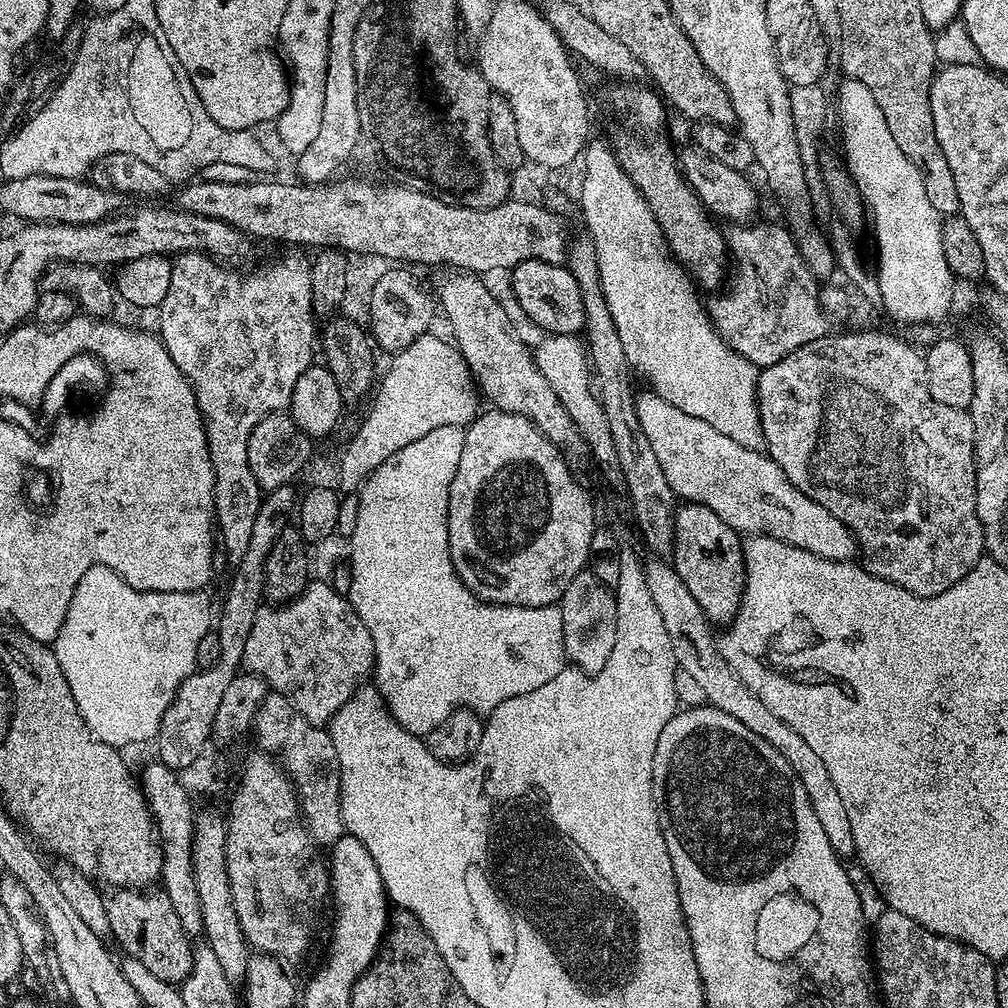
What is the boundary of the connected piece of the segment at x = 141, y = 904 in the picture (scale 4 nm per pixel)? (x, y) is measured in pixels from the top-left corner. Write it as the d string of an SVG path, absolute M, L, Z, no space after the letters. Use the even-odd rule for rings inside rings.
M117 887L109 892L112 893L107 893L104 901L106 918L110 918L111 935L124 940L123 951L142 962L142 966L146 966L146 970L151 970L157 978L162 978L162 982L177 986L183 984L192 969L194 944L170 898L166 898L162 890L144 890L138 894L137 889ZM128 900L132 900L129 908Z

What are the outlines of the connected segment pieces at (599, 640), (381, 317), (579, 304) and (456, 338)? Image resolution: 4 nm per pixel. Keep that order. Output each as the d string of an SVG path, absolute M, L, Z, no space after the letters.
M590 570L579 572L566 586L558 605L562 614L562 638L565 657L589 674L602 670L614 650L618 610L613 589L603 584Z
M389 266L382 278L375 282L370 293L370 336L379 347L381 344L388 354L401 352L403 348L408 347L411 340L417 340L419 336L425 335L431 329L428 327L431 326L432 319L438 316L433 293L431 296L407 271L411 272L404 266Z
M527 260L511 269L512 296L516 304L541 328L541 333L575 336L585 327L583 292L564 264Z
M463 270L437 272L440 272L436 276L436 284L440 287L438 304L442 309L442 316L448 319L448 324L452 327L451 339L468 363L479 391L483 395L485 392L496 403L493 405L499 411L526 417L542 435L550 438L561 449L569 453L583 453L586 448L584 440L570 414L566 414L558 394L554 394L550 382L546 382L543 374L536 369L533 349L524 345L507 310L488 293L487 286L480 281L483 279Z

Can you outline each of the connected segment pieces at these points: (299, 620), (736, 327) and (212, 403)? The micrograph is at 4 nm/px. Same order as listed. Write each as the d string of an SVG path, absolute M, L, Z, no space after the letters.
M309 583L303 596L295 600L277 603L275 606L261 607L258 618L254 618L254 627L250 629L250 638L246 638L243 667L262 677L273 692L281 692L306 718L306 722L327 726L334 714L350 702L352 695L373 675L376 666L374 642L370 630L358 618L347 595L332 589L331 583Z
M744 222L739 226L727 229L726 243L731 259L736 260L736 273L731 273L732 292L720 290L706 304L706 311L716 328L716 333L736 352L742 354L757 370L774 366L786 354L814 342L818 338L829 335L834 324L820 305L820 289L818 278L806 266L800 253L800 247L787 227L780 224L756 224Z
M181 252L172 260L170 288L165 300L158 307L160 341L166 346L170 358L174 358L174 366L178 366L178 370L182 370L182 374L191 382L200 413L204 416L204 428L208 431L208 449L216 479L215 523L218 525L219 539L220 536L224 539L224 548L232 555L232 558L239 558L242 554L246 554L246 546L250 546L250 533L254 531L254 518L258 514L258 506L262 499L262 491L254 478L253 471L250 470L250 461L247 457L247 442L250 440L251 431L258 422L262 421L262 418L266 418L270 413L283 412L287 409L289 402L292 401L294 386L298 383L298 378L306 369L313 367L312 343L315 340L317 343L318 340L318 324L316 328L317 321L312 311L311 267L307 259L304 261L300 256L284 256L277 264L268 264L265 268L250 273L249 276L239 276L236 272L239 271L213 260L210 256L205 256L203 252Z

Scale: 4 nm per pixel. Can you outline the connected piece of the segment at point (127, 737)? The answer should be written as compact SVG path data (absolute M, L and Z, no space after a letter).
M101 564L86 570L86 574L82 574L82 582L78 582L78 586L74 590L74 598L66 610L66 618L56 635L54 651L58 658L58 666L62 666L62 674L66 674L70 694L74 694L74 702L78 706L86 726L90 726L90 730L99 740L121 750L127 749L127 744L140 744L143 740L155 741L156 734L160 731L162 718L166 714L178 686L189 674L197 671L198 646L202 642L202 638L206 638L206 634L213 627L214 604L212 608L212 600L207 596L208 594L204 590L199 592L142 592L133 584L127 584L117 572Z

